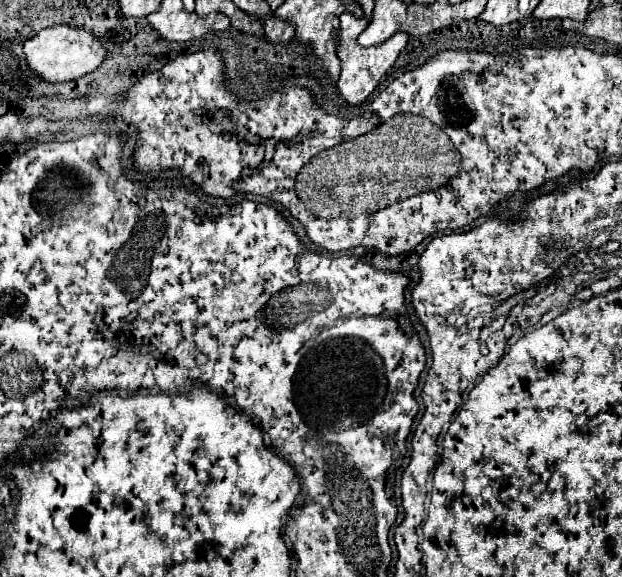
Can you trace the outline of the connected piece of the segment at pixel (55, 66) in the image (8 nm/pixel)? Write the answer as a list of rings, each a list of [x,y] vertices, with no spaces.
[[[56,26],[56,28],[46,28],[38,32],[34,38],[24,42],[24,56],[28,70],[36,74],[40,80],[56,84],[56,82],[68,82],[74,78],[80,78],[94,68],[106,58],[106,52],[102,44],[88,32],[80,28],[70,28],[70,26]]]

